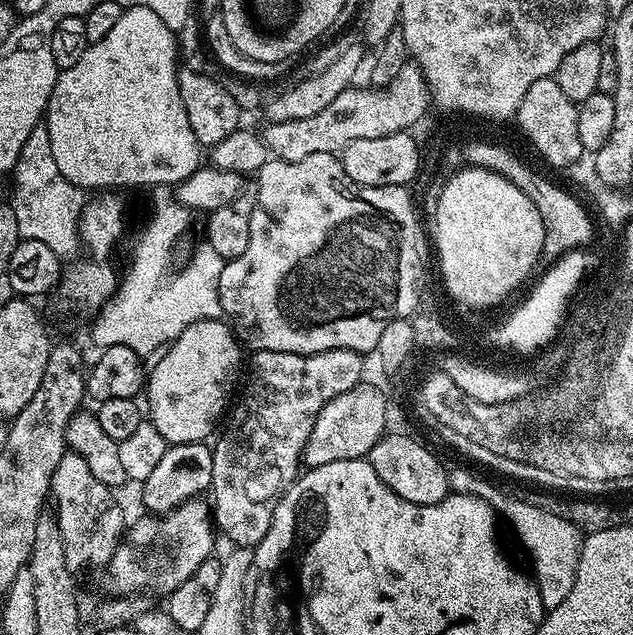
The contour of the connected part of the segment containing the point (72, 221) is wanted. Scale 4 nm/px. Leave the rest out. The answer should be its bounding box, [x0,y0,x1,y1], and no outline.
[10,126,86,258]

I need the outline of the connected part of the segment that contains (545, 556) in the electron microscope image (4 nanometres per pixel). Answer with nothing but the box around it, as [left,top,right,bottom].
[477,492,582,610]

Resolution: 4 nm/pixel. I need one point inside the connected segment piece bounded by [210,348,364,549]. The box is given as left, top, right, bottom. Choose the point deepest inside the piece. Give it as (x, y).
(259, 456)

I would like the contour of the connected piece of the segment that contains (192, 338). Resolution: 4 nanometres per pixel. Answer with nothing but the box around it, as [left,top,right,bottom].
[146,319,240,444]

